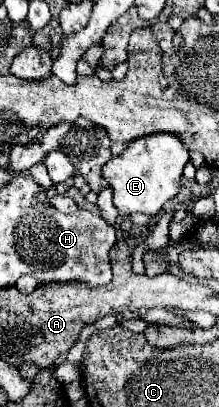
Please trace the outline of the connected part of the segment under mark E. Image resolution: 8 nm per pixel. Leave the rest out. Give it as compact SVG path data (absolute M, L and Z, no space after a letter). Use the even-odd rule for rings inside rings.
M151 134L129 142L123 154L113 156L103 166L103 178L113 190L113 204L119 216L131 216L135 212L155 216L179 192L183 166L187 162L187 146L175 134Z

